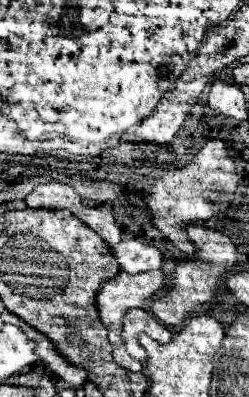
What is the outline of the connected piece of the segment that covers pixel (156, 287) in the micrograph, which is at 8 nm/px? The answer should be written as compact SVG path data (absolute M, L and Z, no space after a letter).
M152 270L152 272L144 272L144 274L128 274L128 272L120 272L116 274L112 280L108 280L98 296L96 296L96 308L98 308L98 314L100 314L100 320L102 324L106 326L108 330L108 340L114 348L114 362L126 370L132 370L132 372L142 372L142 362L134 360L126 348L124 348L124 342L122 342L122 320L126 316L126 312L130 308L148 308L152 298L158 296L160 292L164 292L164 272L162 270Z

